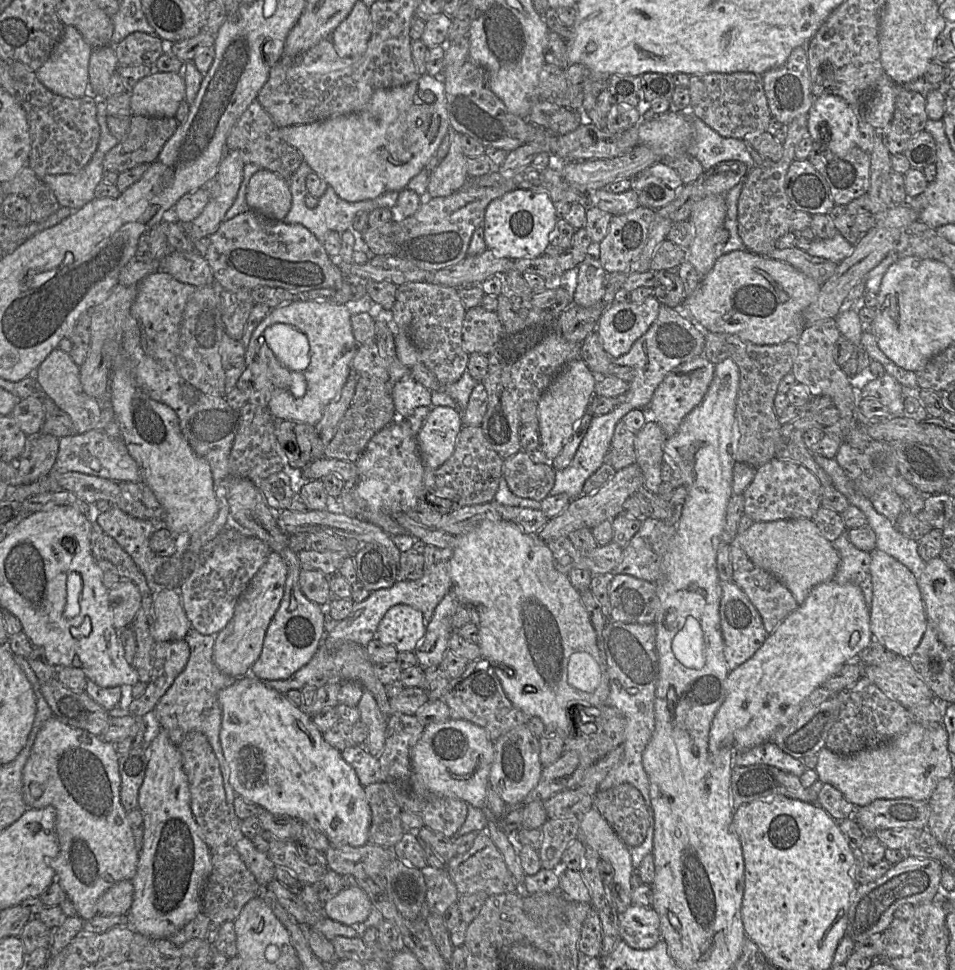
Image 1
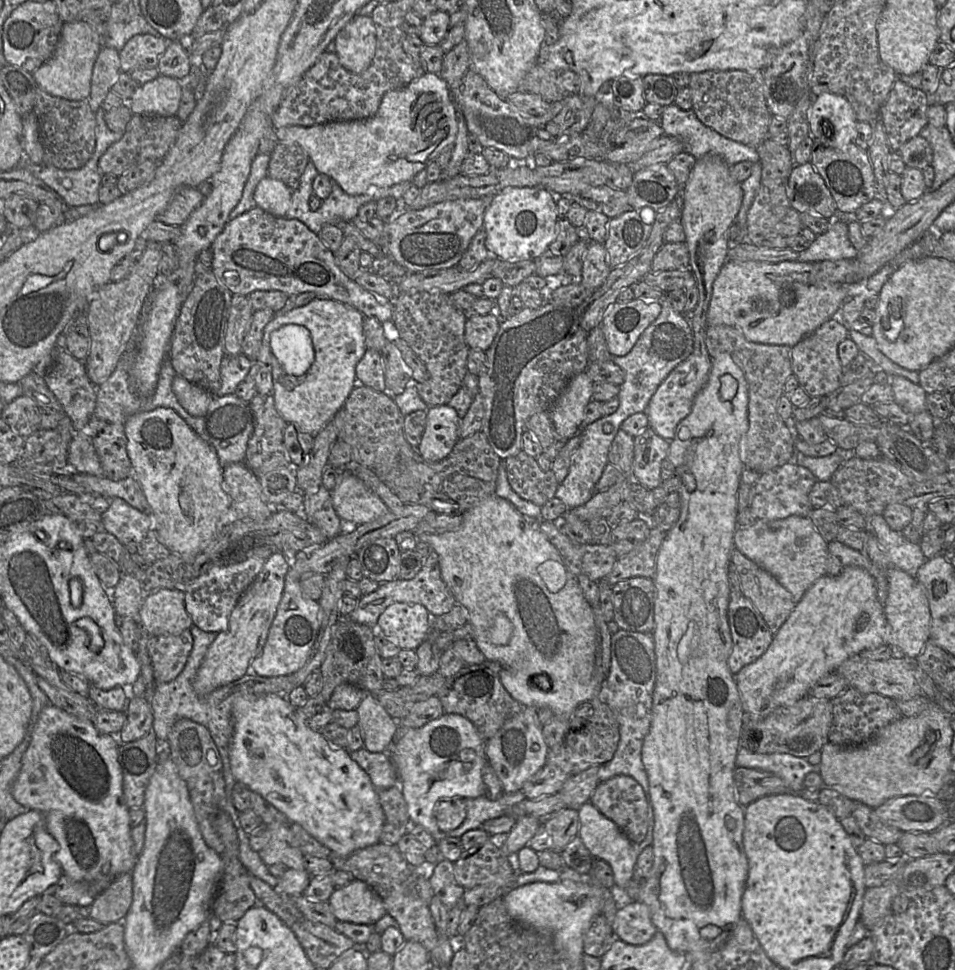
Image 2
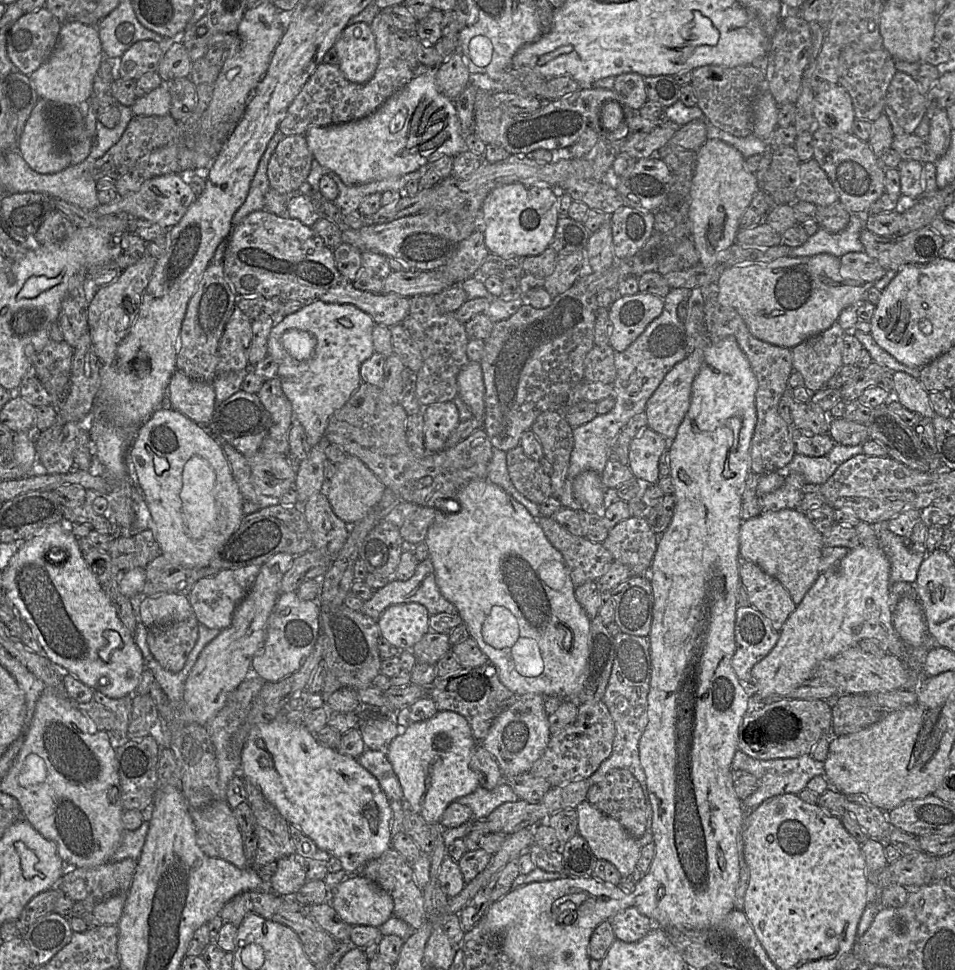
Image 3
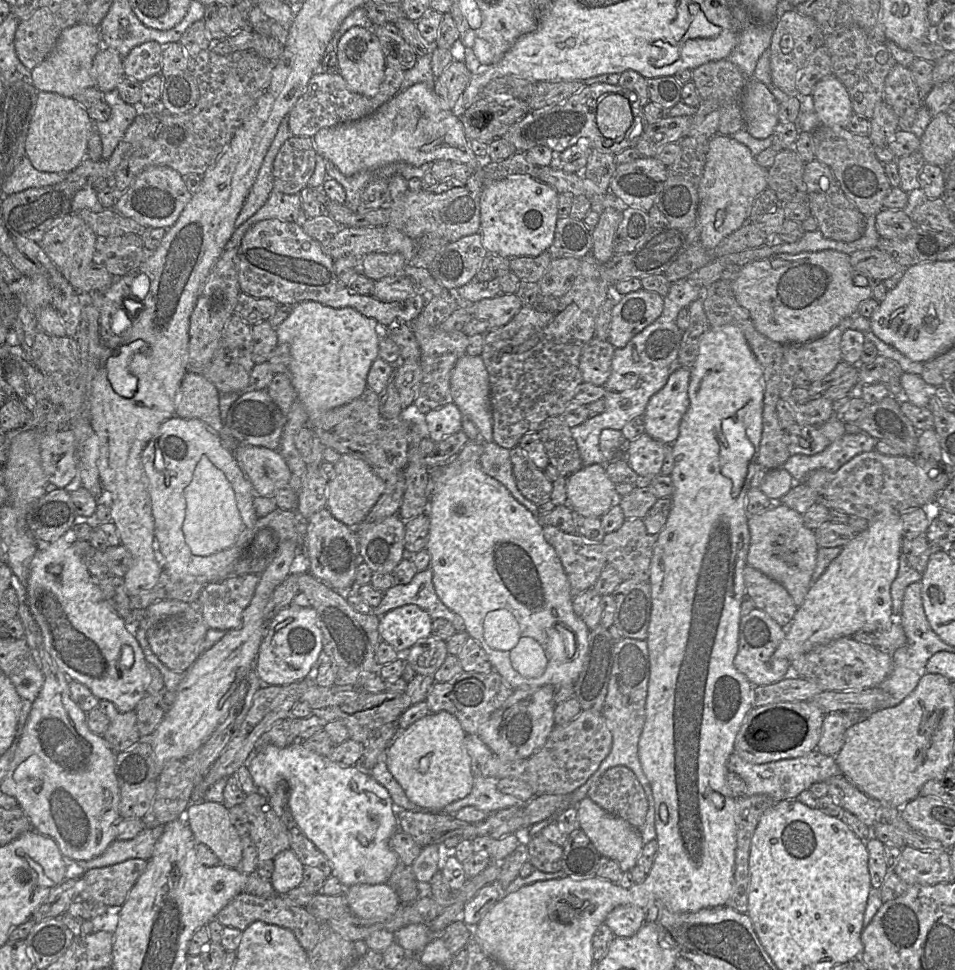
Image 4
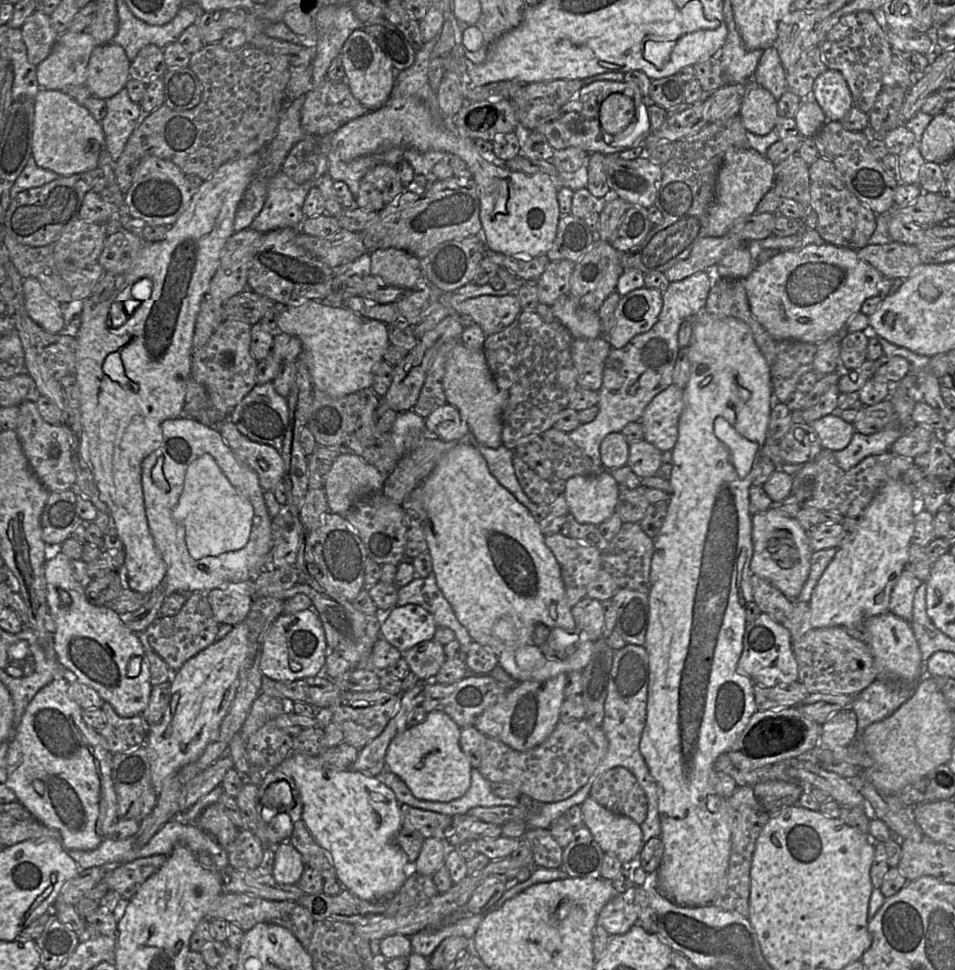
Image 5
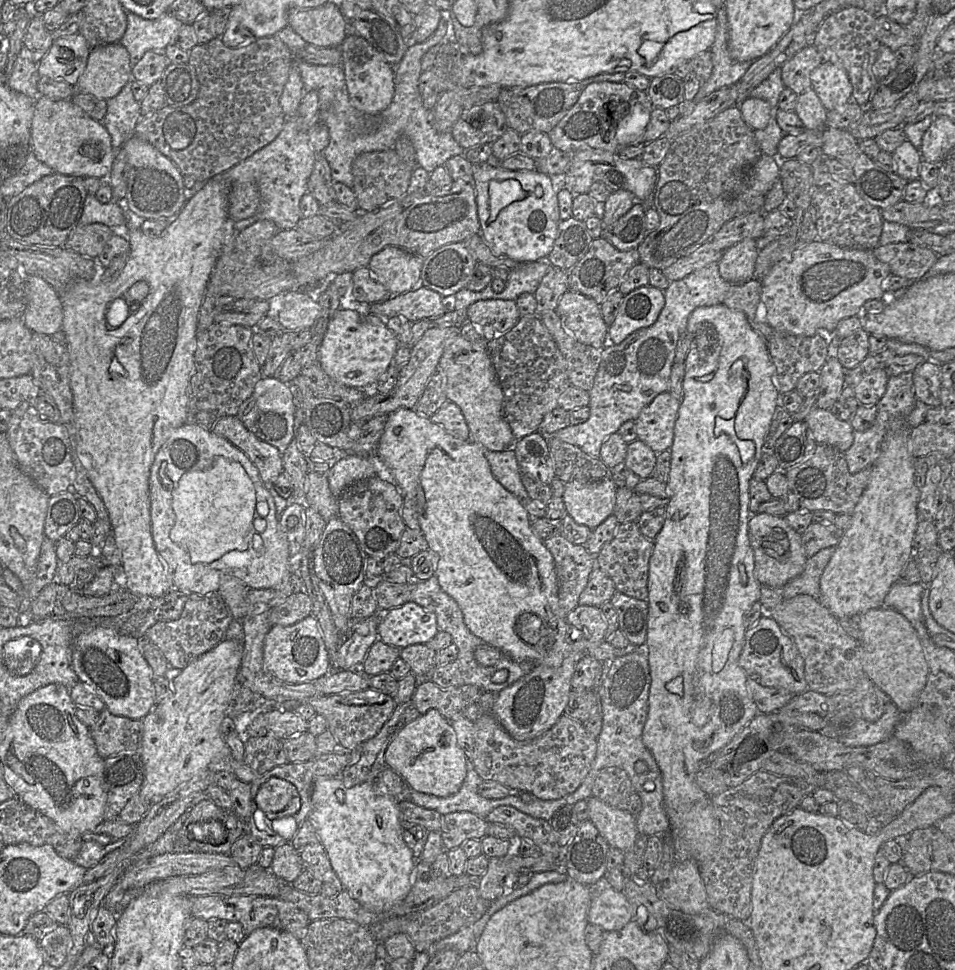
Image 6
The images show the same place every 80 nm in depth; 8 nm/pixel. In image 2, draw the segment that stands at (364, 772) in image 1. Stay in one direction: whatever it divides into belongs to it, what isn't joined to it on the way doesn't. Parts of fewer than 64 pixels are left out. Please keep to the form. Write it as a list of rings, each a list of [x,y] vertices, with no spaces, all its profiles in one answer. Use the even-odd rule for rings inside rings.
[[[361,748],[350,753],[354,760],[370,777],[377,790],[392,788],[398,784],[398,775],[391,761],[389,750],[373,753]]]

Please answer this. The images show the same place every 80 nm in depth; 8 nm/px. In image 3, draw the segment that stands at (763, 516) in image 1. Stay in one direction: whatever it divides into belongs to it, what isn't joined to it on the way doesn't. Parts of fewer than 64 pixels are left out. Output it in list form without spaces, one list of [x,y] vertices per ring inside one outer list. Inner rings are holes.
[[[785,473],[782,487],[772,493],[758,497],[763,512],[775,512],[782,509],[797,509],[802,499],[804,478],[798,473]]]

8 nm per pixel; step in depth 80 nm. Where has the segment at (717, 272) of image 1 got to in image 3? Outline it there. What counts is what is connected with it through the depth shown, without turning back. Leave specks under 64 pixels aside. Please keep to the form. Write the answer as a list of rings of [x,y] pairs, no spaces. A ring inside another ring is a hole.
[[[818,254],[732,266],[721,274],[716,284],[718,301],[733,308],[755,338],[792,350],[830,328],[845,308],[866,301],[866,292],[873,283],[844,279],[840,274],[839,259]]]

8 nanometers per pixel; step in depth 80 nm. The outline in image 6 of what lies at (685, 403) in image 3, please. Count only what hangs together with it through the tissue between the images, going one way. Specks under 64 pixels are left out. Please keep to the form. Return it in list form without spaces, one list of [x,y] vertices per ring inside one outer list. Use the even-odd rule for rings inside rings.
[[[670,391],[658,394],[635,419],[637,439],[657,454],[670,450],[680,404]]]

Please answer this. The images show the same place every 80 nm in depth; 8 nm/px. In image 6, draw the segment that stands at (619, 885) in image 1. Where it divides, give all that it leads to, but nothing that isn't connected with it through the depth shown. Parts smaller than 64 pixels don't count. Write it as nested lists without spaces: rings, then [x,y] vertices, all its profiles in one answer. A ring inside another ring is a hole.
[[[593,795],[586,801],[589,820],[609,846],[618,848],[624,853],[631,850],[639,836],[636,818],[629,812],[614,808]]]

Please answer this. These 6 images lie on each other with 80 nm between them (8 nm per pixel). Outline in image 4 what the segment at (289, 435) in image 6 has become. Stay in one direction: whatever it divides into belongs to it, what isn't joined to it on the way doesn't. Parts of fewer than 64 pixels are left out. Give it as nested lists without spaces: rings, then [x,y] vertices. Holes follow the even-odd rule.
[[[246,390],[231,405],[224,427],[239,443],[279,450],[286,417],[273,402],[266,390]]]

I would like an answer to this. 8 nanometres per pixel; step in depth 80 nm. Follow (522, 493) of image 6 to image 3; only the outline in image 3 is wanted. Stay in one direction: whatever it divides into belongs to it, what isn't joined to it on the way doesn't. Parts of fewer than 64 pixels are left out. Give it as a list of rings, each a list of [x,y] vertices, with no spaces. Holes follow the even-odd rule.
[[[492,447],[492,459],[488,465],[487,478],[494,484],[501,487],[517,502],[522,504],[528,512],[538,521],[541,518],[539,505],[528,500],[515,488],[507,469],[507,452]]]

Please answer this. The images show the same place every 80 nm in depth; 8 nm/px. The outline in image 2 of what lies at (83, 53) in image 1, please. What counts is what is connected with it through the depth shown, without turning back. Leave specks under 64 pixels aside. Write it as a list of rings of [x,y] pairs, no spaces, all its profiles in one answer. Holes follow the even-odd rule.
[[[65,22],[53,55],[32,76],[36,84],[52,96],[73,101],[87,100],[91,91],[93,66],[101,48],[102,37],[88,23]]]

